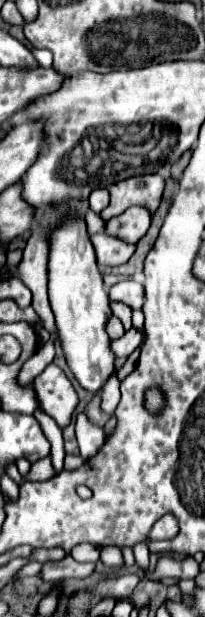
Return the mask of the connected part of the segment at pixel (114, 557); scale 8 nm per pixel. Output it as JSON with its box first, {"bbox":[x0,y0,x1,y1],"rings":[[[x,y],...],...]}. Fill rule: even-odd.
{"bbox":[100,547,122,567],"rings":[[[102,547],[100,549],[100,561],[106,567],[122,567],[122,551],[118,547]]]}

